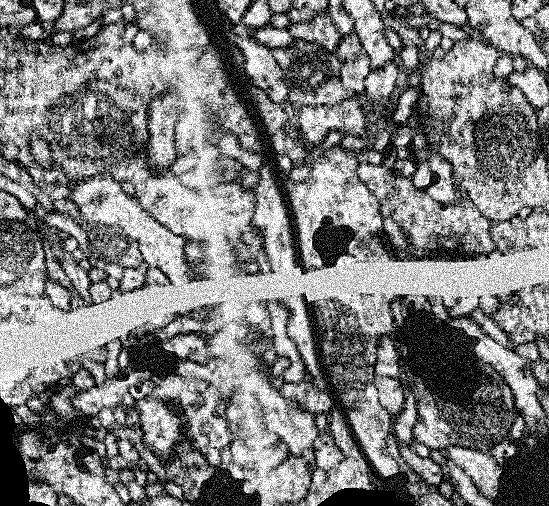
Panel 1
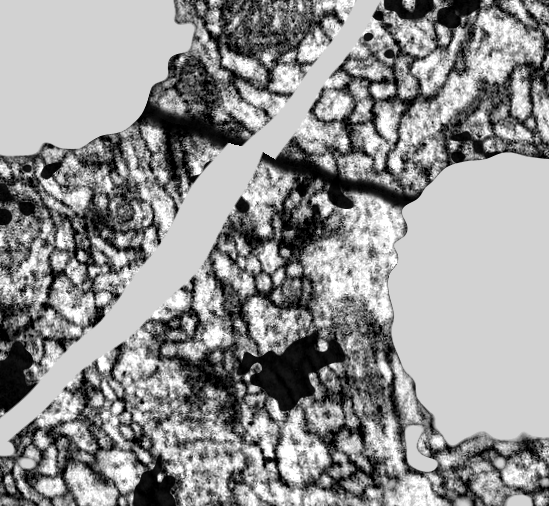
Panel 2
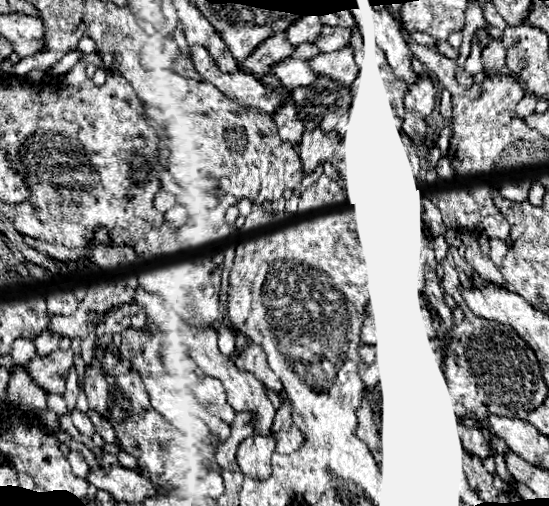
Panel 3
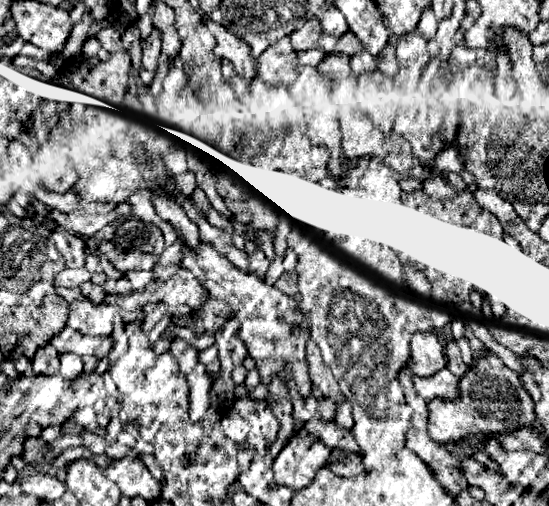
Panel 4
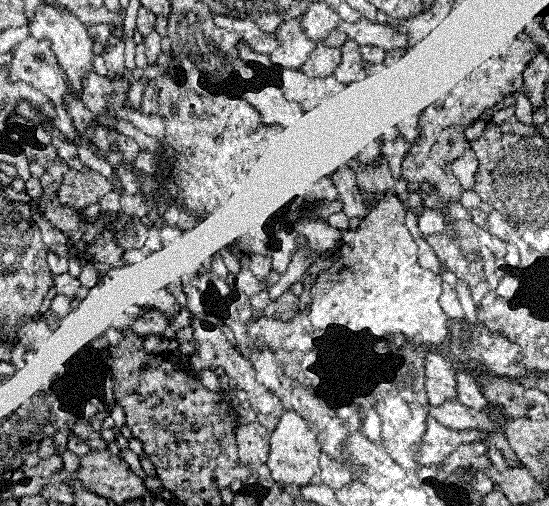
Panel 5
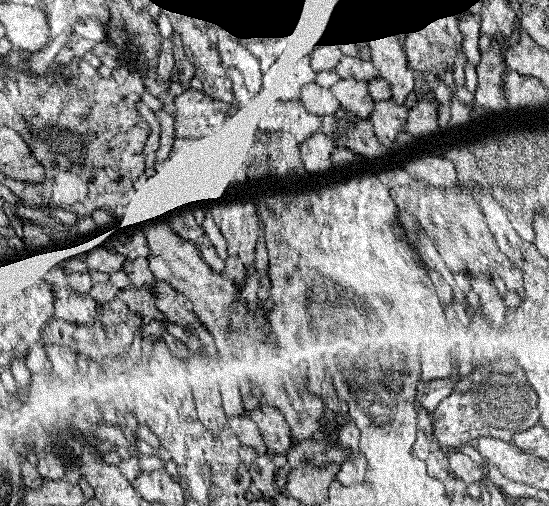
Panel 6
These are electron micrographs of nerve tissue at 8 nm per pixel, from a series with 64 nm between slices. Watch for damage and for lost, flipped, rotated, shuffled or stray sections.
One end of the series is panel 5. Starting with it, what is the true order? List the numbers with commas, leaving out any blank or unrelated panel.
5, 2, 4, 6, 3, 1

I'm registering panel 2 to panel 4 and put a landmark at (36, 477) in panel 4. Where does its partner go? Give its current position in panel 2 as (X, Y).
(34, 477)

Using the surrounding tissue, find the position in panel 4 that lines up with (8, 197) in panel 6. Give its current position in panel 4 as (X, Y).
(34, 198)

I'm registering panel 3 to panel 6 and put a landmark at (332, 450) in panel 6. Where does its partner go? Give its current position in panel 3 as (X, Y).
(273, 420)

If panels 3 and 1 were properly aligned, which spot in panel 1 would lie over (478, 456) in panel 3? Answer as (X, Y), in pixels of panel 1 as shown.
(435, 486)

